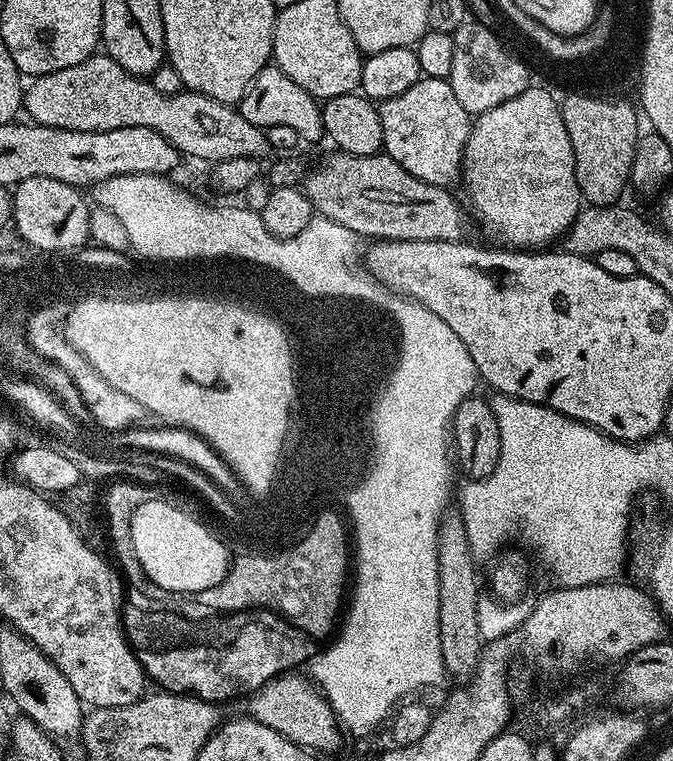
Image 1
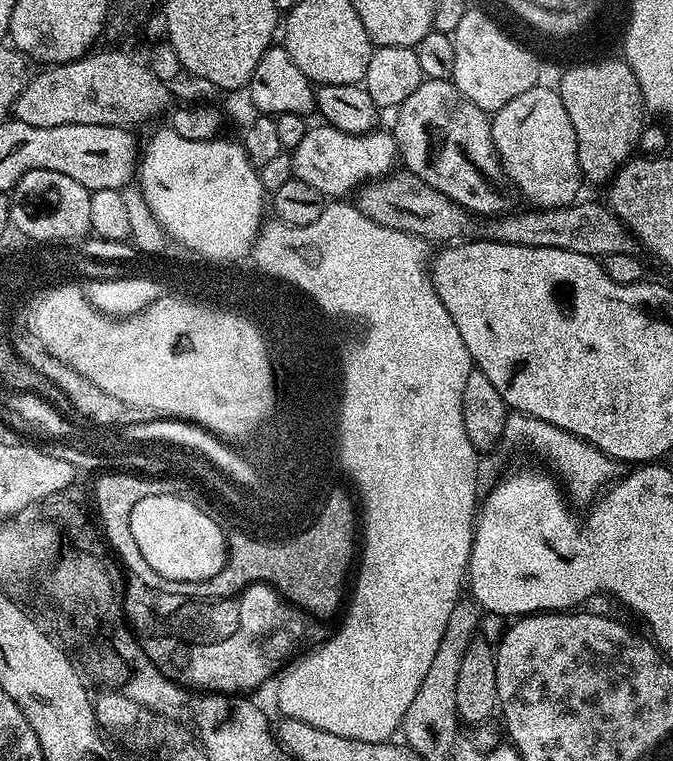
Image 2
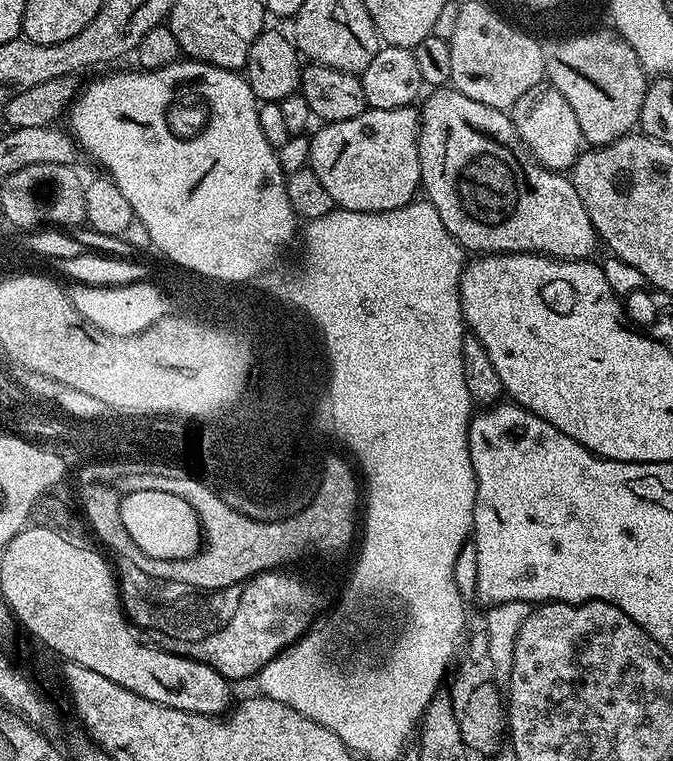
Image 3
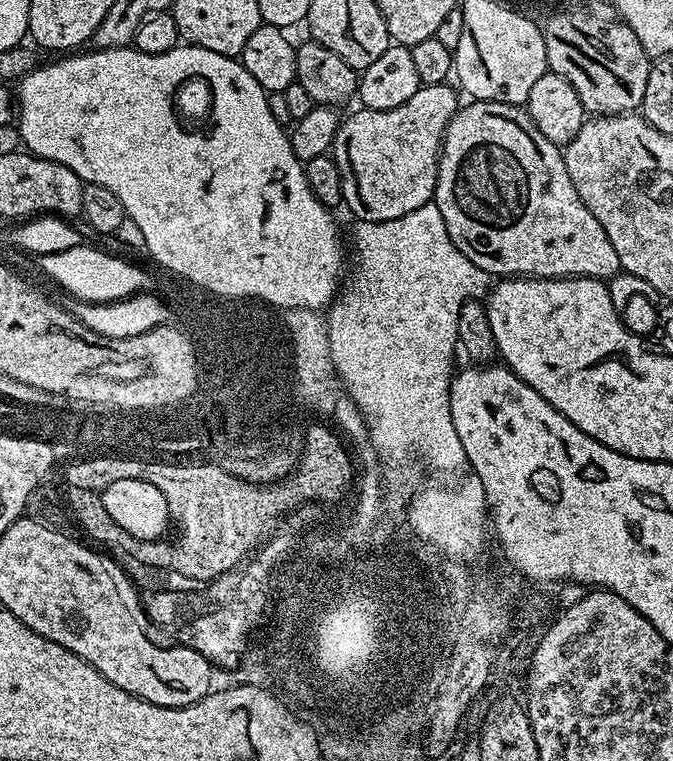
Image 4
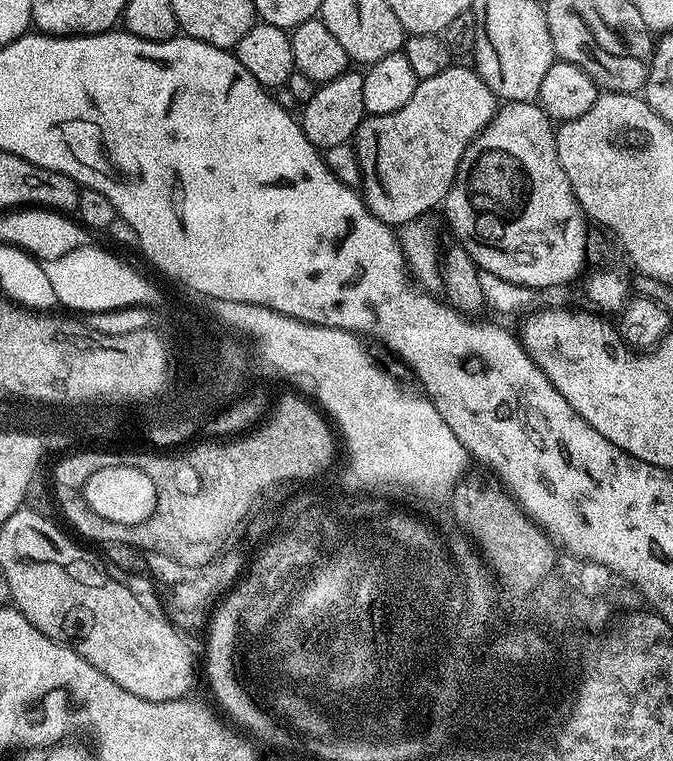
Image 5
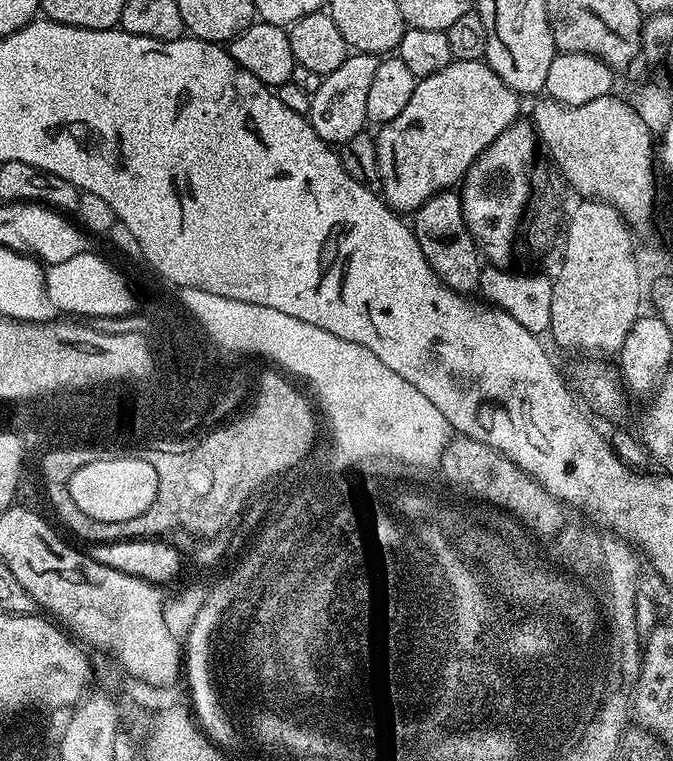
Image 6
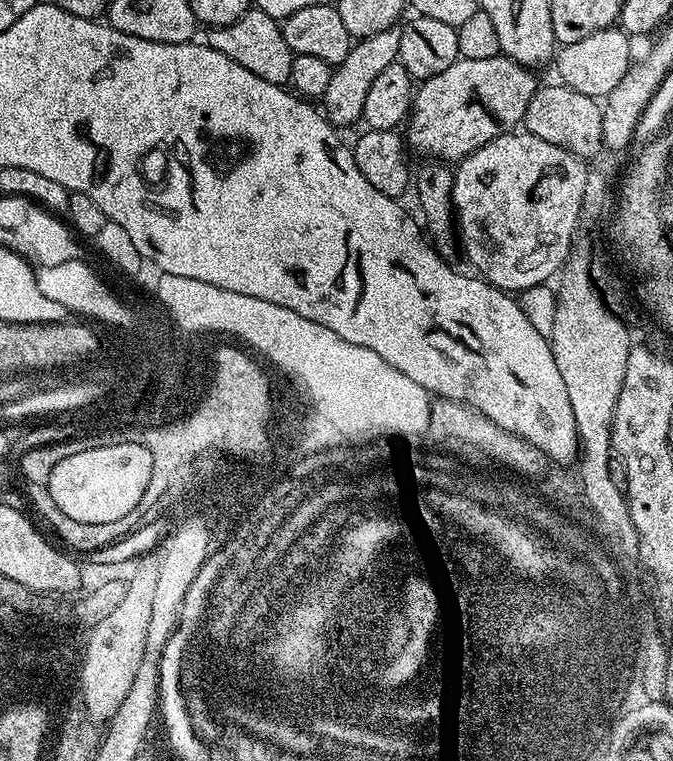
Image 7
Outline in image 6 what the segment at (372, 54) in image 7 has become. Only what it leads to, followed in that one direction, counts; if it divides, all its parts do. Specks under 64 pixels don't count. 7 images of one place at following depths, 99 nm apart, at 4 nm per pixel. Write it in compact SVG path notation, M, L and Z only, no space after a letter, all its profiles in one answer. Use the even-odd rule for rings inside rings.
M369 52L350 54L338 70L321 79L318 90L310 97L306 105L308 121L314 126L314 134L333 146L344 144L350 138L361 135L365 131L366 93L370 90L370 82L378 70L381 57L372 56Z

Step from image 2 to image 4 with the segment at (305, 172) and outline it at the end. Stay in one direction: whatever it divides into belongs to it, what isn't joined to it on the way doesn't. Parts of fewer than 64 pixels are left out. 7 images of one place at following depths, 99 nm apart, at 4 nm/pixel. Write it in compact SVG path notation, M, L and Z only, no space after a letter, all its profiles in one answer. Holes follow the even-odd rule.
M451 83L425 84L415 92L409 102L404 102L401 106L396 106L392 110L370 111L365 108L352 116L346 116L340 123L338 134L335 135L335 142L331 147L331 153L335 164L339 168L340 176L343 178L343 190L341 192L343 203L347 204L351 212L356 216L357 221L393 221L394 218L400 218L404 214L412 213L419 206L428 204L436 195L436 179L438 178L438 166L440 165L440 147L446 134L446 126L454 118L458 107L456 101L457 89L451 88Z

